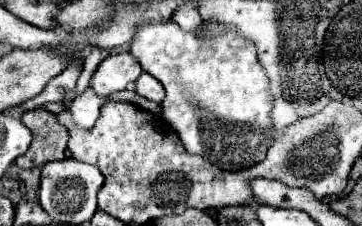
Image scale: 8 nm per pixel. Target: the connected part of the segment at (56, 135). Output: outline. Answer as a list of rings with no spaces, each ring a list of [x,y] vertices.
[[[44,109],[26,111],[22,115],[22,123],[32,131],[34,139],[30,149],[16,159],[16,165],[22,169],[42,167],[48,161],[58,161],[66,153],[68,131],[62,127],[52,113]]]

